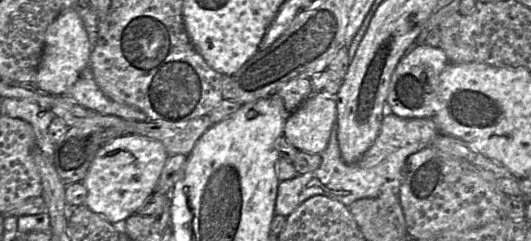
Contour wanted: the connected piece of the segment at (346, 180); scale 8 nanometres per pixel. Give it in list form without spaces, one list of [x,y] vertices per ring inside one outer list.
[[[388,111],[384,114],[378,137],[372,146],[364,153],[364,155],[355,163],[348,164],[341,157],[338,142],[338,125],[336,121],[333,124],[329,143],[324,151],[320,154],[322,161],[318,168],[303,175],[297,175],[294,178],[279,182],[278,192],[274,207],[274,215],[289,216],[304,201],[316,195],[322,195],[337,200],[345,206],[362,198],[376,198],[381,196],[399,196],[402,183],[403,167],[407,158],[430,146],[437,135],[437,126],[432,118],[401,118]]]

